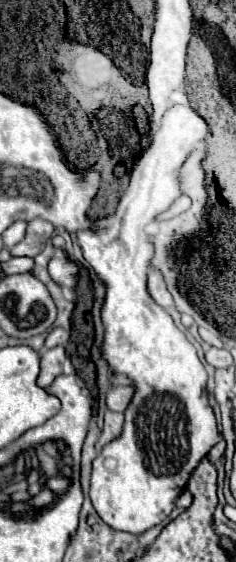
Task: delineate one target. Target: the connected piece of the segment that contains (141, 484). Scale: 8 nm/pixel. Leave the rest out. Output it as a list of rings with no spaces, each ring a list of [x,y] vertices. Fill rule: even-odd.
[[[189,104],[171,106],[163,114],[161,126],[153,134],[151,144],[143,150],[141,158],[137,160],[131,172],[131,182],[123,198],[119,200],[115,214],[95,220],[93,230],[77,232],[85,260],[107,286],[107,298],[101,310],[105,322],[103,354],[115,374],[125,374],[135,382],[133,400],[125,410],[125,428],[121,438],[109,442],[93,460],[89,496],[99,516],[111,528],[125,530],[131,534],[143,534],[171,514],[179,494],[185,490],[185,484],[197,468],[199,460],[219,440],[215,414],[207,400],[207,372],[201,360],[197,358],[195,346],[175,326],[173,318],[151,298],[147,288],[147,272],[153,260],[153,240],[145,232],[145,226],[155,222],[157,216],[169,210],[169,206],[181,196],[181,168],[193,150],[203,150],[203,153],[206,153],[207,136],[209,124],[197,110],[193,110]]]

